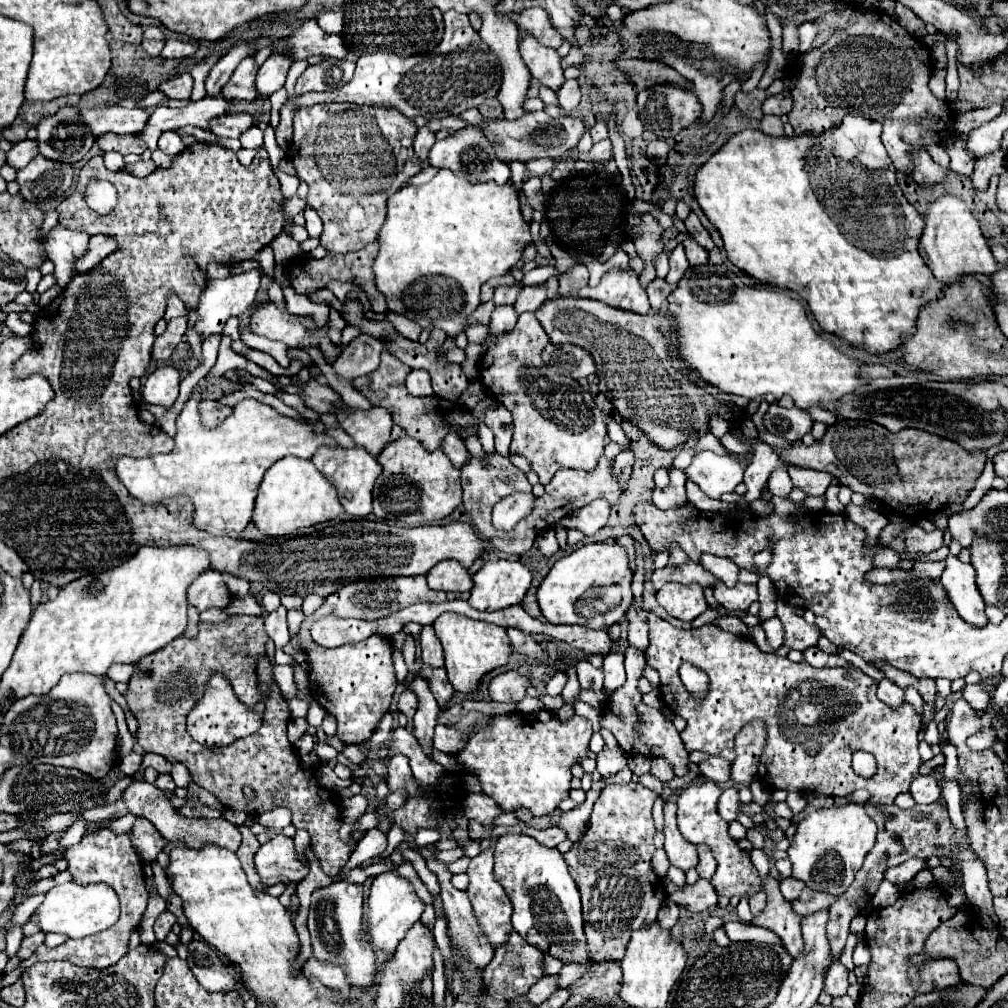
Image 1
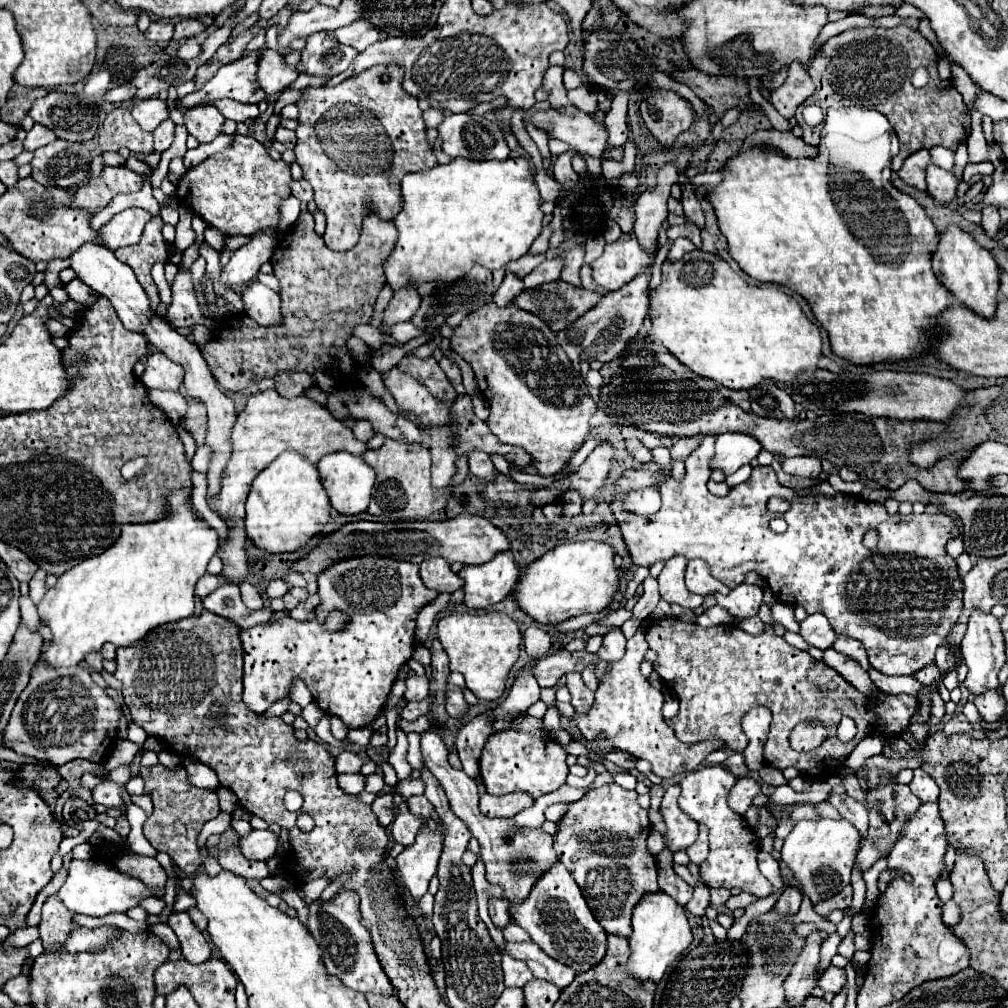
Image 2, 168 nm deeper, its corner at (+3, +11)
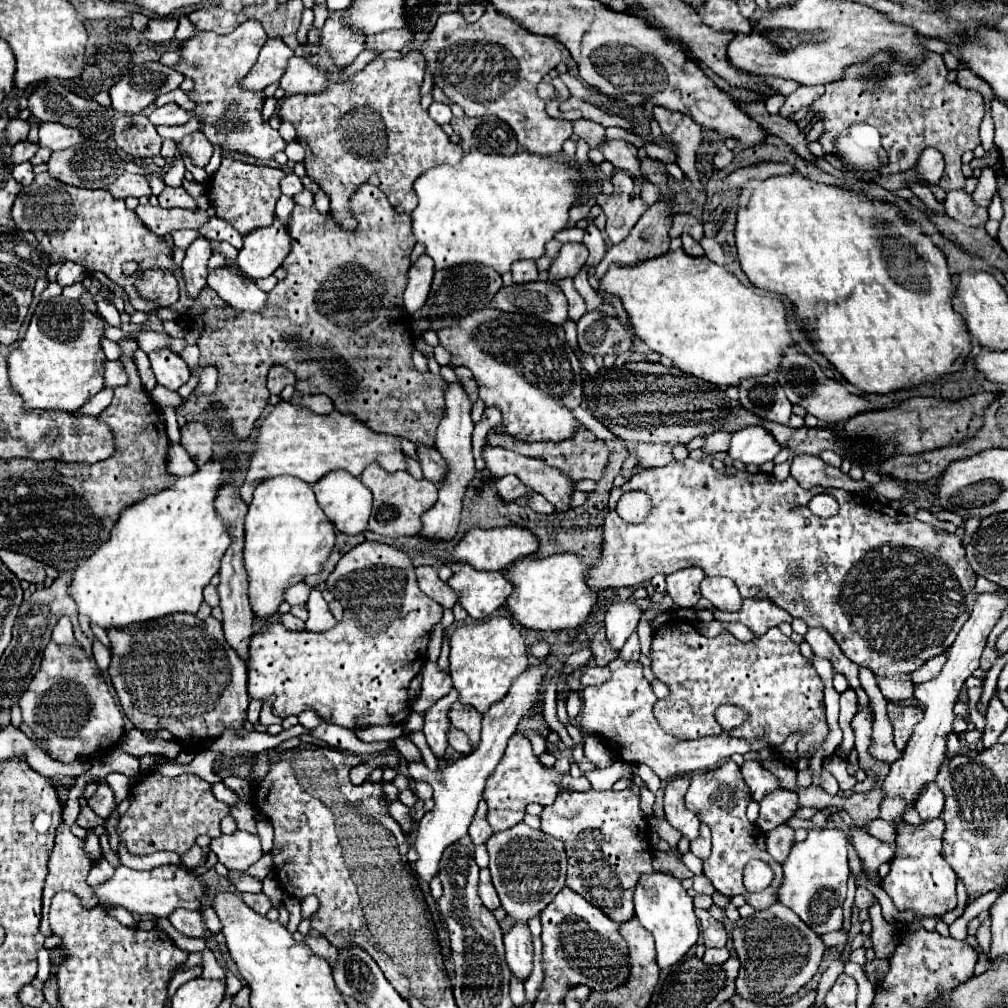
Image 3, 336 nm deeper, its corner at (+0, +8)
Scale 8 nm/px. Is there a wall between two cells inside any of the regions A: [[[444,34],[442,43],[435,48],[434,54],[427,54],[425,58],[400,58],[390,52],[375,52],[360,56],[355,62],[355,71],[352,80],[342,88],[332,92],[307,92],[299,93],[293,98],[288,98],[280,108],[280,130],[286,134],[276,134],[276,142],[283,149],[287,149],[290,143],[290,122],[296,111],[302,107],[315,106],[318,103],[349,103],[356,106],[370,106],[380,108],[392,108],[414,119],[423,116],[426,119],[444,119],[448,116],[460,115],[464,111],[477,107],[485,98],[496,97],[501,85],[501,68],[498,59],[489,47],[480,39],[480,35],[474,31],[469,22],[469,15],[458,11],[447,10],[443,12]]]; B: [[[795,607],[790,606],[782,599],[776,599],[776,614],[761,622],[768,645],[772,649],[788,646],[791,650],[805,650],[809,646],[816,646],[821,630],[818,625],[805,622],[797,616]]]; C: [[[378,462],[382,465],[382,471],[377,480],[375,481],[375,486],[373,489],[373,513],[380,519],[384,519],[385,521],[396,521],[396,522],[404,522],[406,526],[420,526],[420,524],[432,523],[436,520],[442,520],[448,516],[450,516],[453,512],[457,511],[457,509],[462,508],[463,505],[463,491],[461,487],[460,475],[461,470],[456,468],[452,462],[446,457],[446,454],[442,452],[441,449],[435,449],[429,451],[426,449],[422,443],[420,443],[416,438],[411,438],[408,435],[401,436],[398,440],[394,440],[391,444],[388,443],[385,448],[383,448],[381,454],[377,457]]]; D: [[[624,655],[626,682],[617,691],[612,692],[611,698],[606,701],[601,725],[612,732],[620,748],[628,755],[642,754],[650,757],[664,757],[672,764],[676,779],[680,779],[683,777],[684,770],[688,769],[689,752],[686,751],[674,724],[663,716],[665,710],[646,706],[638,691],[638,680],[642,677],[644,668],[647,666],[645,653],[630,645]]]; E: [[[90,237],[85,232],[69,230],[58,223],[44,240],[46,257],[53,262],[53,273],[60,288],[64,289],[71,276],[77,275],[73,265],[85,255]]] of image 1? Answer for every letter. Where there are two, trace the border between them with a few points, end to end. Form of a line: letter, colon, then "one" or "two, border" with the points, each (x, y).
A: one
B: two, border (776, 615), (782, 624), (783, 645)
C: one
D: one
E: one

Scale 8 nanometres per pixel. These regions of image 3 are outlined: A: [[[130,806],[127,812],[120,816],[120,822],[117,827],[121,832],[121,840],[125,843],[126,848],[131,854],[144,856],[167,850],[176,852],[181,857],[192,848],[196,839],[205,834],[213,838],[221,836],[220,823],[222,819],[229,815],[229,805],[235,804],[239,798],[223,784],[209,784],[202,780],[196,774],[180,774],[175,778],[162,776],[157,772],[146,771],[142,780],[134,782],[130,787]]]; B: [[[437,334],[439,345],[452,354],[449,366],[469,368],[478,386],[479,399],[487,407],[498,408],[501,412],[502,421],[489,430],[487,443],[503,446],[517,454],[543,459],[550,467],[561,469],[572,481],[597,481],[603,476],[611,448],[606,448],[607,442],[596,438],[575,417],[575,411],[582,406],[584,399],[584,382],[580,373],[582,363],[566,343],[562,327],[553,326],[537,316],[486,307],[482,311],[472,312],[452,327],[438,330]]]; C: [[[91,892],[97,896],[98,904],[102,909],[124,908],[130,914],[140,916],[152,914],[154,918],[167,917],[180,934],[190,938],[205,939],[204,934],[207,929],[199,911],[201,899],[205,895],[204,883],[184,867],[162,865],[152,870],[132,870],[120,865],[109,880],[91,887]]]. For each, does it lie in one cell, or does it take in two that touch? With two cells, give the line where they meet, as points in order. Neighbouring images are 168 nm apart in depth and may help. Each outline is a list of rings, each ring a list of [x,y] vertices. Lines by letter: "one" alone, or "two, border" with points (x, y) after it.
A: two, border (211, 784), (211, 793), (219, 801), (228, 805)
B: two, border (581, 425), (568, 439), (557, 442), (549, 440), (516, 440), (501, 430), (492, 429)
C: two, border (198, 910), (177, 907), (167, 917)

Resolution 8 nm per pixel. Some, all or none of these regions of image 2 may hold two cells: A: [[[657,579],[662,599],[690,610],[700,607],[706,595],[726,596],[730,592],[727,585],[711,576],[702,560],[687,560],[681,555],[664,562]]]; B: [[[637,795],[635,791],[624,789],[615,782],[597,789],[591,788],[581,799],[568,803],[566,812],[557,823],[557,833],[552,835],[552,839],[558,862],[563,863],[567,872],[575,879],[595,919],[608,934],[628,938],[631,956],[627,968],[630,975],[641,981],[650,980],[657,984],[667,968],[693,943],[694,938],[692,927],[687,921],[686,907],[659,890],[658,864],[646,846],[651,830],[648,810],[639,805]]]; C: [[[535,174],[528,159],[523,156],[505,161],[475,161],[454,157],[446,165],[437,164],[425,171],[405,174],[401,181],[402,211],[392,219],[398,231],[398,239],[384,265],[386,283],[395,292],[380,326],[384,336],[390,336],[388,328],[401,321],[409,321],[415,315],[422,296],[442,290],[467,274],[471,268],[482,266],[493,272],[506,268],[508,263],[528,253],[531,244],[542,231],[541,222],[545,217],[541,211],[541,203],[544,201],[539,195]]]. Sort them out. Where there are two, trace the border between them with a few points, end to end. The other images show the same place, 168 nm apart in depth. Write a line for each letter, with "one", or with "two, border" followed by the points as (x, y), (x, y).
A: two, border (688, 560), (684, 573), (685, 585), (696, 594), (703, 596)
B: two, border (658, 890), (647, 891), (632, 908), (631, 932), (628, 937)
C: two, border (395, 292), (403, 285), (410, 284), (421, 296)

